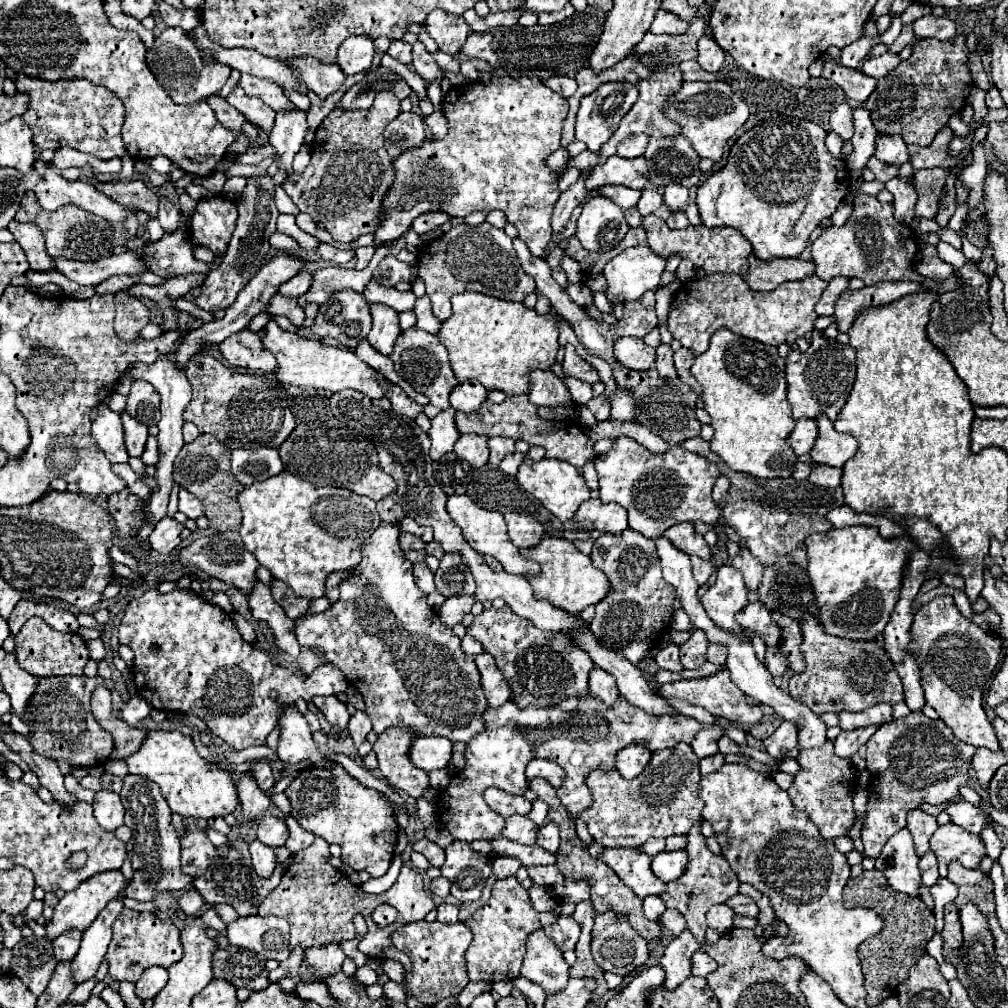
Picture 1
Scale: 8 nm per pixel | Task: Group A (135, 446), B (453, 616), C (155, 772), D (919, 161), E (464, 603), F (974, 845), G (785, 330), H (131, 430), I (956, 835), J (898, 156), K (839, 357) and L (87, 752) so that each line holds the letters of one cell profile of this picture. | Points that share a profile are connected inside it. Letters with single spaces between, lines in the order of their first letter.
A H
B E
C
D
F I
G
J
K
L

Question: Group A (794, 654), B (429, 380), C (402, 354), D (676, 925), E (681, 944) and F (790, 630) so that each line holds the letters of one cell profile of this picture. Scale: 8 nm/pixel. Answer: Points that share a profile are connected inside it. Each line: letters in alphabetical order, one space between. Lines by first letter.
A F
B C
D
E

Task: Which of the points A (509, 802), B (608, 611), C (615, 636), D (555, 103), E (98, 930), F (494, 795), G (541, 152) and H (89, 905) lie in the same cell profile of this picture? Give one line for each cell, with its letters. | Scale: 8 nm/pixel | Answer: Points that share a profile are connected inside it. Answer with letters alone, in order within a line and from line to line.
A F
B C
D G
E
H

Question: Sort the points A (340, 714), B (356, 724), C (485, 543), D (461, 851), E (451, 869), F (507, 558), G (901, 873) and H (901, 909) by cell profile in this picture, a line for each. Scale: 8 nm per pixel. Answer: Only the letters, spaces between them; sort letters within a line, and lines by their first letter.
A
B
C F
D E
G
H

